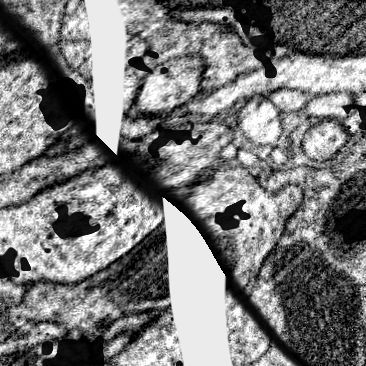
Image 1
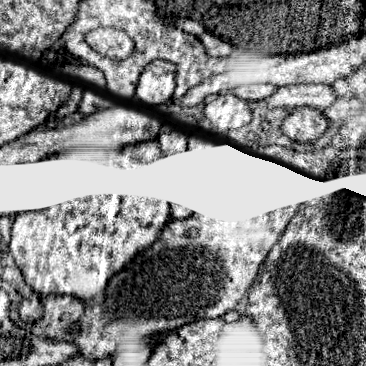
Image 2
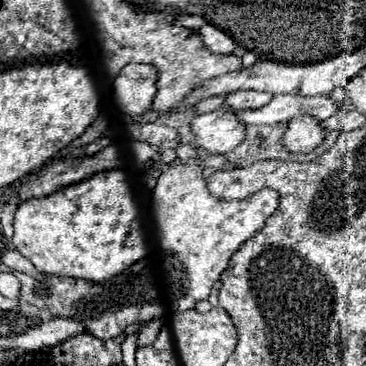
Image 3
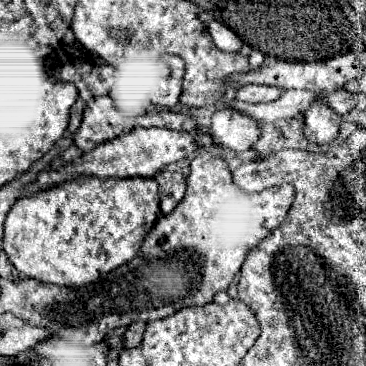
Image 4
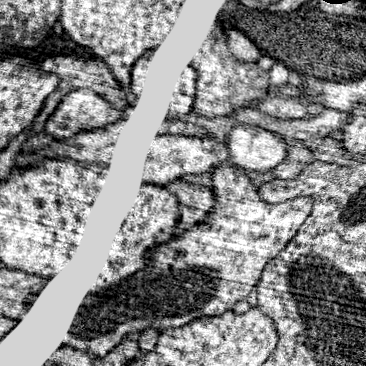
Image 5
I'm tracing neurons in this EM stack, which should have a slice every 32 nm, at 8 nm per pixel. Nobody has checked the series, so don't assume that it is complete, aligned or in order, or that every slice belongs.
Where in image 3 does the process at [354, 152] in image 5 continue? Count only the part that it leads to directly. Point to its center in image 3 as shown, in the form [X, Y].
[303, 135]

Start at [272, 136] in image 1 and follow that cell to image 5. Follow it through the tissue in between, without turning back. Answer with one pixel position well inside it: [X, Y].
[256, 151]

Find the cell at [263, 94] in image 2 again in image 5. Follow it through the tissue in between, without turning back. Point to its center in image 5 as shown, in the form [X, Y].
[280, 108]

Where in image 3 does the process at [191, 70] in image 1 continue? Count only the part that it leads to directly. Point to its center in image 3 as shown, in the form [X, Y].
[132, 91]

